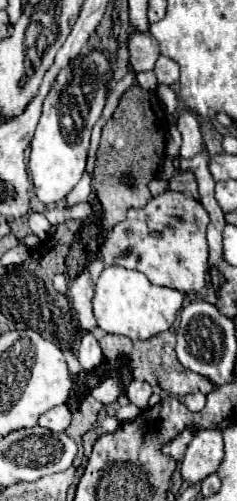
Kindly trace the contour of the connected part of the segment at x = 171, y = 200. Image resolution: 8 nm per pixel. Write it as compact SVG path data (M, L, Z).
M165 191L153 197L145 207L129 209L127 217L121 223L117 223L111 231L107 231L107 239L101 247L101 255L105 265L119 265L125 269L141 271L155 285L171 287L181 293L199 293L205 287L205 275L209 271L207 265L209 247L205 239L207 225L209 225L209 213L197 199L191 199L179 191Z

